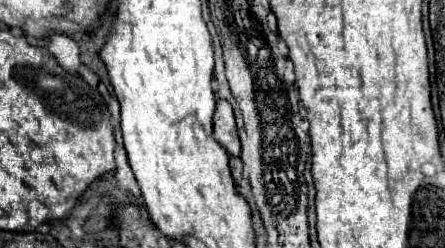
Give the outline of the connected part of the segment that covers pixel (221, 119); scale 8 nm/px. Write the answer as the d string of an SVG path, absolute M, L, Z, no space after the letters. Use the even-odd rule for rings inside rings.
M223 99L217 101L217 109L215 109L215 115L213 115L213 135L231 157L241 155L241 143L239 143L237 129L235 129L233 109Z

